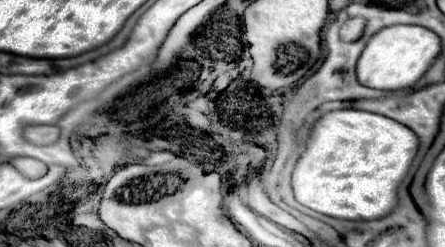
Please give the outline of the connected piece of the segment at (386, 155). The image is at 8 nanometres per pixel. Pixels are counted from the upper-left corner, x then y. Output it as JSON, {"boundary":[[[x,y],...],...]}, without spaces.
{"boundary":[[[356,109],[330,111],[312,127],[306,151],[294,167],[296,201],[336,219],[382,219],[398,205],[398,187],[408,175],[416,153],[416,133],[392,119]]]}

